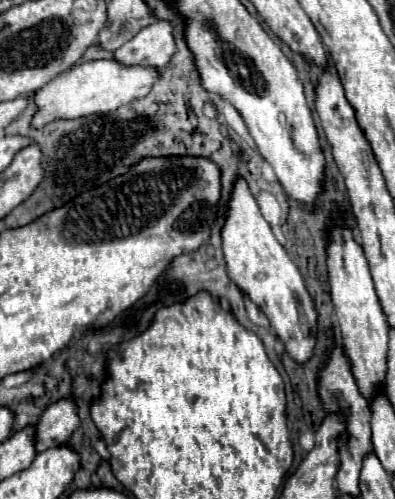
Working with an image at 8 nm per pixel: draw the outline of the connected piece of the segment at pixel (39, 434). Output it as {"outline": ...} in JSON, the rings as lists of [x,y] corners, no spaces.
{"outline":[[[72,395],[52,403],[42,413],[36,425],[36,449],[44,451],[50,447],[64,445],[78,427],[80,427],[78,405],[72,399]]]}

